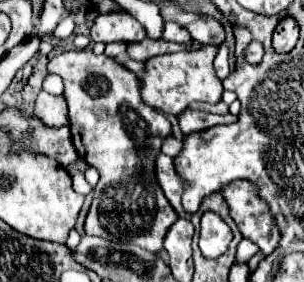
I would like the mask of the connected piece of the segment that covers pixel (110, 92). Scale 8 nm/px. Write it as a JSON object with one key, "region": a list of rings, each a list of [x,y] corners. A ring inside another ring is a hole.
{"region":[[[91,49],[81,51],[65,51],[61,55],[55,55],[49,63],[49,73],[57,73],[63,77],[65,83],[65,99],[69,105],[69,127],[75,129],[75,147],[83,161],[87,161],[91,167],[95,167],[101,175],[97,187],[93,189],[95,199],[91,203],[87,221],[85,221],[85,233],[93,237],[105,237],[105,239],[121,239],[121,241],[133,241],[139,247],[159,253],[163,249],[163,237],[177,221],[177,213],[167,203],[157,177],[155,177],[155,159],[161,153],[161,145],[167,137],[171,137],[171,123],[161,111],[151,109],[141,99],[141,79],[123,67],[117,59],[111,59],[107,55],[95,55]]]}

